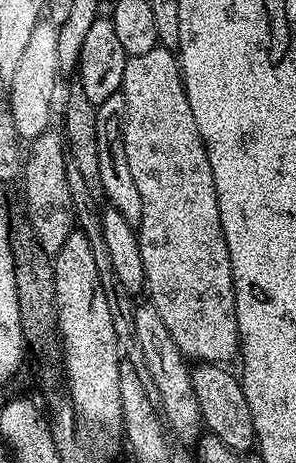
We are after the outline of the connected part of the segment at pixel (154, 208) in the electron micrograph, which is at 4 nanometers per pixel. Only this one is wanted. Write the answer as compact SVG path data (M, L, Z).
M156 47L153 51L145 51L145 55L128 57L125 63L125 77L121 90L125 99L125 119L123 120L123 138L125 139L125 159L129 159L129 171L137 182L137 192L141 195L141 223L137 227L141 263L145 263L145 293L148 293L149 304L155 308L157 315L165 323L169 335L173 335L173 343L182 351L184 358L195 363L213 361L231 363L239 353L239 328L235 318L235 284L229 259L229 247L225 243L225 231L221 227L221 211L217 203L217 191L213 183L213 167L209 167L209 155L205 151L205 143L201 139L201 131L197 131L197 119L193 119L193 107L189 107L187 92L183 86L183 70L179 68L178 56L170 49Z

